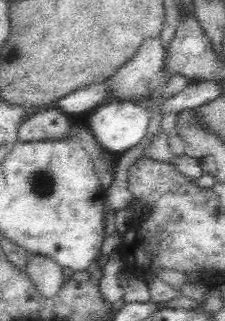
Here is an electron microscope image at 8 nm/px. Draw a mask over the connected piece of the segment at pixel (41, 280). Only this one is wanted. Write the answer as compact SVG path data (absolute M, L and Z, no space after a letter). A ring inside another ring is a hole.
M29 254L25 271L41 296L56 298L65 283L62 270L58 263L48 257Z

